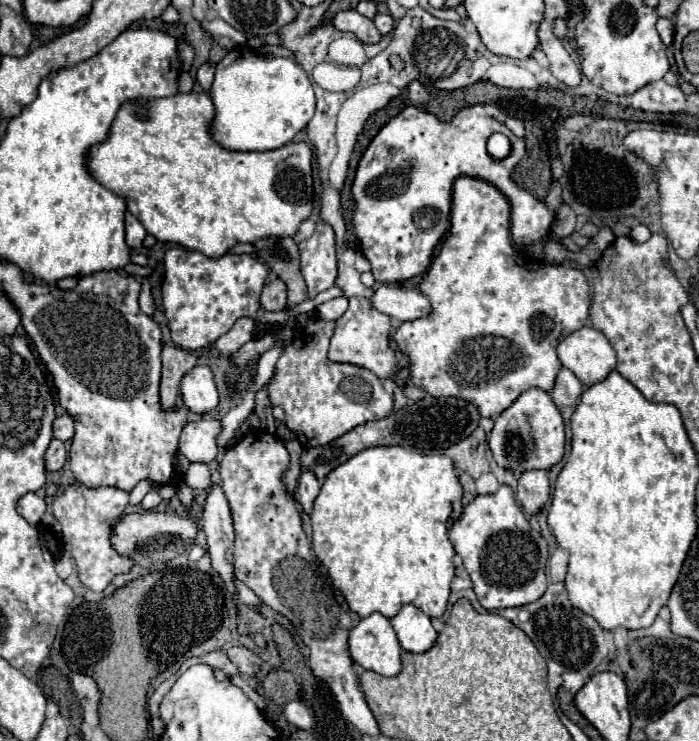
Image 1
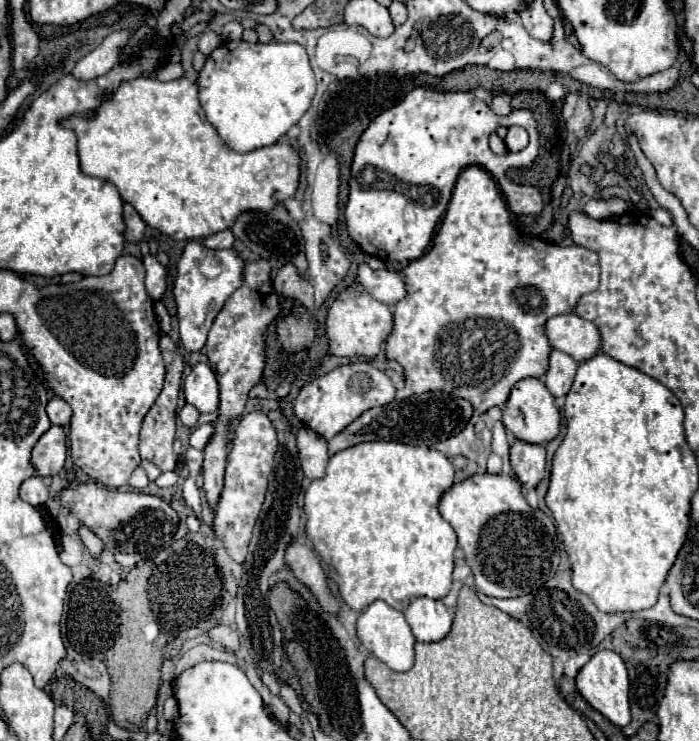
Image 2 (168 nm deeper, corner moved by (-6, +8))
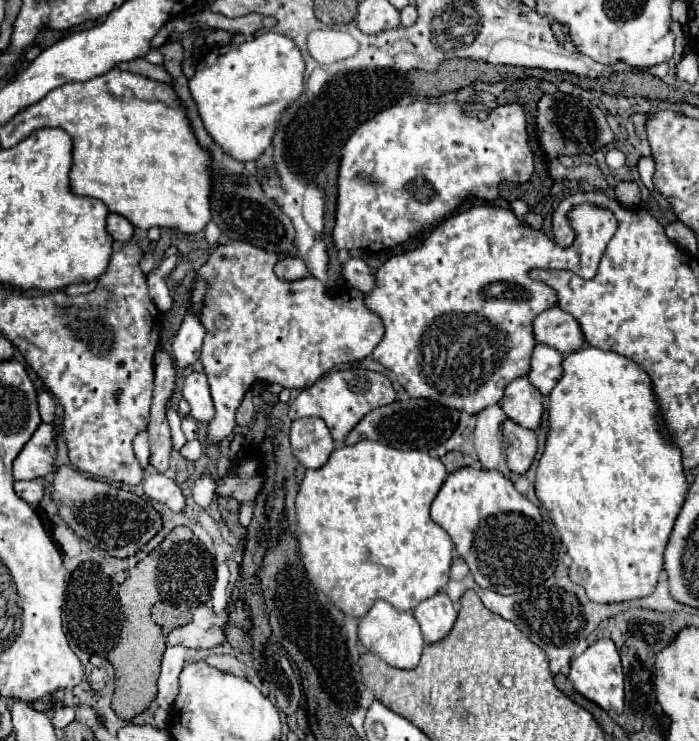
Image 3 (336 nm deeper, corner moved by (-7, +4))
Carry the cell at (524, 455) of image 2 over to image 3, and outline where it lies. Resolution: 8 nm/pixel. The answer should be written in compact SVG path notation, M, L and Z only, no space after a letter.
M510 418L502 424L502 434L504 434L504 446L506 446L506 462L508 468L514 474L524 474L528 466L532 464L538 442L534 430L522 428L520 424L514 424Z

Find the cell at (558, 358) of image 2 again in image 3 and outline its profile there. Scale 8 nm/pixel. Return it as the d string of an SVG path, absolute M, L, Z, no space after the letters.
M536 344L532 348L528 380L544 396L548 396L554 384L560 380L560 376L562 376L562 354L546 344Z

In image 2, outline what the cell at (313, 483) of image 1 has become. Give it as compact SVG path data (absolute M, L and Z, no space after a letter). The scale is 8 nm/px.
M301 428L297 432L297 450L299 450L299 460L305 476L309 480L323 478L329 462L327 440L309 428Z

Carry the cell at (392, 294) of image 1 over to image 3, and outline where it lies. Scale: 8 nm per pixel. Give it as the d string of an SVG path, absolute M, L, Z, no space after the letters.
M348 258L342 264L342 276L352 288L356 288L356 290L360 290L364 294L370 292L372 286L374 286L372 270L368 268L368 264L362 258Z

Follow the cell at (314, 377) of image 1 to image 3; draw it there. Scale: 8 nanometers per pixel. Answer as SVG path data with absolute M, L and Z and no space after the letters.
M334 370L300 392L300 396L290 404L290 418L322 418L330 428L332 438L342 446L348 432L354 428L354 424L358 424L358 420L362 420L362 416L366 416L366 412L384 404L392 404L394 400L396 392L392 388L392 382L384 374L370 370Z

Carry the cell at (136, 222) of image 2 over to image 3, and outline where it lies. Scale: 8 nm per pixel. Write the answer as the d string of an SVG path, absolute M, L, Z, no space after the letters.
M108 214L108 218L106 218L106 230L108 230L108 234L114 240L118 240L118 242L130 242L134 228L132 228L132 224L124 216L120 216L120 214Z

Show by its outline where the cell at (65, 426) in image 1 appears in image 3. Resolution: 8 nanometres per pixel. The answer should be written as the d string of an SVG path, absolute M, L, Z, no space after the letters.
M48 392L38 394L38 410L40 410L42 420L48 422L48 424L56 418L56 404L54 404L54 398Z

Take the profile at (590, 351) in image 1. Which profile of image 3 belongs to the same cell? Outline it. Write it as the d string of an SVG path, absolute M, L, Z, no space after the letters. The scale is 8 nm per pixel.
M558 306L540 312L532 322L532 332L536 342L548 344L562 354L572 352L582 344L582 330L578 322Z

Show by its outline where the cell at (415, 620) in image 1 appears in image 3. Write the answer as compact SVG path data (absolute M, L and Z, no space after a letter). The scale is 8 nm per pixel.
M436 592L434 596L420 602L414 610L416 620L420 622L426 644L440 642L456 622L456 610L446 592Z

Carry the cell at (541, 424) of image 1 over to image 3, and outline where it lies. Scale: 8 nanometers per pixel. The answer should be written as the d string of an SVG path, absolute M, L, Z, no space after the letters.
M516 378L506 386L504 398L500 400L502 410L516 424L536 430L542 420L542 394L530 384L528 378Z

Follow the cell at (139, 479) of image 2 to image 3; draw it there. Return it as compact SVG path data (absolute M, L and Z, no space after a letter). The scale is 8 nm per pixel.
M142 430L142 432L136 434L136 438L134 438L134 452L136 452L140 464L142 464L144 468L148 468L150 450L148 450L148 432L146 432L146 430Z

